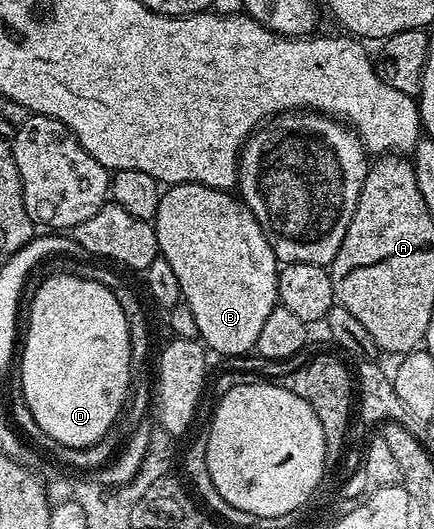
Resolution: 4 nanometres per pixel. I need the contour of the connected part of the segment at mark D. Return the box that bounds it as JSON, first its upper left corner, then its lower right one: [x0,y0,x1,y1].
[19,272,135,449]

